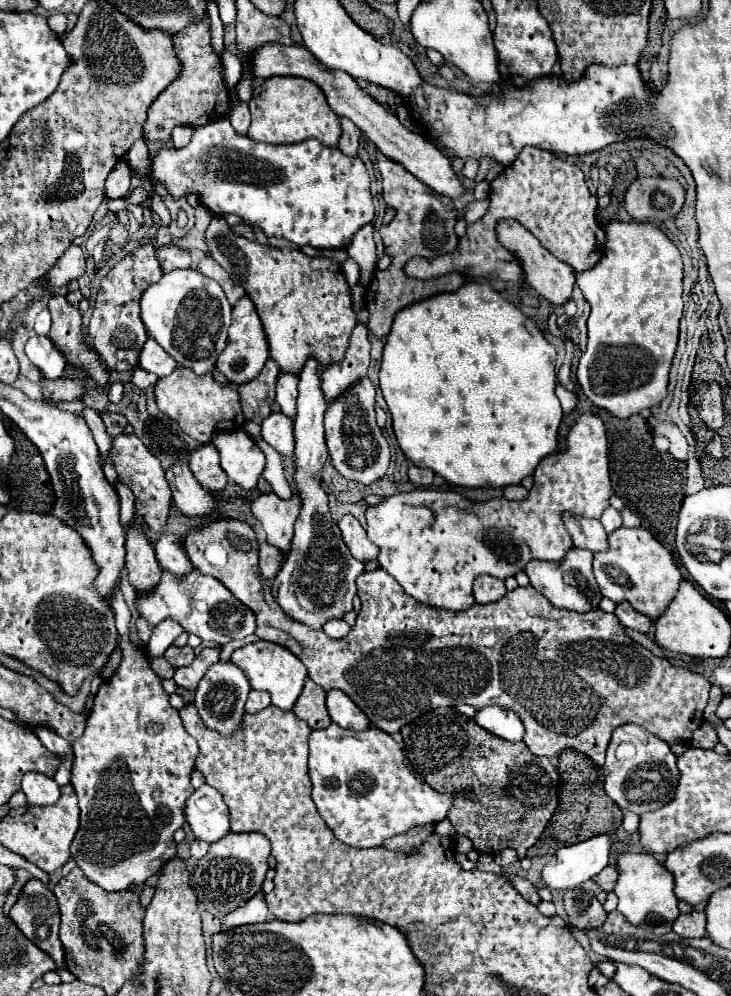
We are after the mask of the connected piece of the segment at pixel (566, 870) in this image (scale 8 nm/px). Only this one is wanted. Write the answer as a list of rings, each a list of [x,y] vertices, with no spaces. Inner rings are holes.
[[[610,835],[590,837],[588,841],[562,847],[558,857],[550,861],[542,871],[544,885],[556,891],[580,887],[608,865],[610,847]]]

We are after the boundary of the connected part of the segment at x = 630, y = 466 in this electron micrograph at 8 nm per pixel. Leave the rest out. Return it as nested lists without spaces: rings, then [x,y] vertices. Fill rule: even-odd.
[[[578,383],[576,385],[576,407],[570,413],[564,413],[560,429],[558,429],[558,447],[564,447],[566,441],[566,433],[570,431],[572,421],[584,413],[584,411],[592,411],[594,415],[598,415],[606,429],[608,429],[608,437],[610,437],[610,471],[612,471],[612,487],[614,493],[624,501],[624,505],[628,509],[632,509],[640,521],[642,527],[648,529],[652,535],[658,535],[658,539],[662,539],[664,545],[672,545],[674,541],[674,529],[678,523],[678,511],[682,507],[682,501],[686,497],[686,463],[684,461],[676,461],[670,453],[658,453],[654,449],[652,443],[652,433],[648,429],[648,421],[642,419],[640,415],[634,415],[626,421],[618,421],[616,417],[610,417],[604,409],[598,409],[592,401],[586,401],[584,393],[580,391]]]

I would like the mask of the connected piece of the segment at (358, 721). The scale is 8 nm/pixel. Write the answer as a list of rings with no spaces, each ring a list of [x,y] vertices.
[[[330,689],[326,693],[326,707],[328,707],[328,713],[330,713],[332,721],[342,725],[342,727],[362,731],[370,723],[366,719],[366,715],[360,711],[360,707],[340,689]]]

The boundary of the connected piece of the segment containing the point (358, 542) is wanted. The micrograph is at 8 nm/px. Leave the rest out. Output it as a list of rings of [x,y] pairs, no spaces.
[[[344,515],[338,521],[338,527],[342,531],[344,543],[348,545],[350,553],[358,557],[358,561],[372,561],[378,557],[378,547],[366,537],[366,529],[354,515]]]

